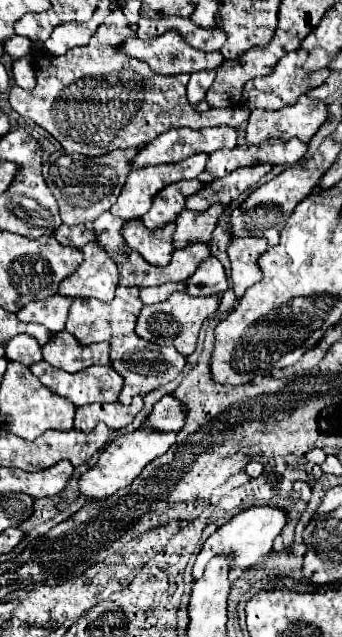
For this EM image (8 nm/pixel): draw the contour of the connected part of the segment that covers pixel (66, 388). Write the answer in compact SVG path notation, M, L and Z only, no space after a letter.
M40 360L40 362L32 364L30 370L50 392L70 400L74 406L84 406L84 404L92 404L92 402L116 402L122 386L124 386L124 378L112 366L90 366L80 372L70 374L70 372L58 370L58 368L50 366L48 362Z

